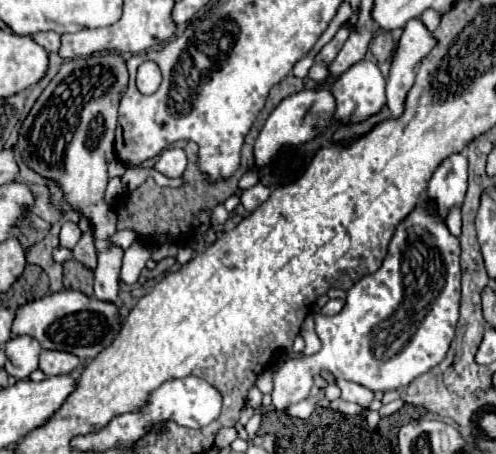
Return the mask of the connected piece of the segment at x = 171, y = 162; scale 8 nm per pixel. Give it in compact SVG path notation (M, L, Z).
M169 148L169 150L163 150L155 168L165 174L165 176L171 176L171 178L177 178L177 176L183 176L185 168L187 168L187 156L181 148Z

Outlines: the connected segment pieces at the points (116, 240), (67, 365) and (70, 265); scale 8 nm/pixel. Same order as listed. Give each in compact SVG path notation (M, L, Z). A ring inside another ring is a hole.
M119 230L111 240L113 240L113 244L127 250L133 242L137 242L137 232L135 230Z
M41 350L39 368L47 376L63 376L75 370L79 364L77 356L71 356L71 352L59 352L59 350Z
M67 260L63 264L63 286L91 296L91 270L79 260Z

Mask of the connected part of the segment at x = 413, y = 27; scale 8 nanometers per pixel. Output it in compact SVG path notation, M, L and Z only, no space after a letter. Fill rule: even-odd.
M419 18L409 20L395 48L387 78L387 104L391 108L393 118L403 112L403 102L415 82L417 66L431 52L431 48L435 48L435 38L429 28Z

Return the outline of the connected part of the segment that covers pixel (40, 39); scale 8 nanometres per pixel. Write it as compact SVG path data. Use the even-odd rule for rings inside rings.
M39 32L33 36L37 44L41 44L47 52L57 52L59 50L59 34L57 32Z

